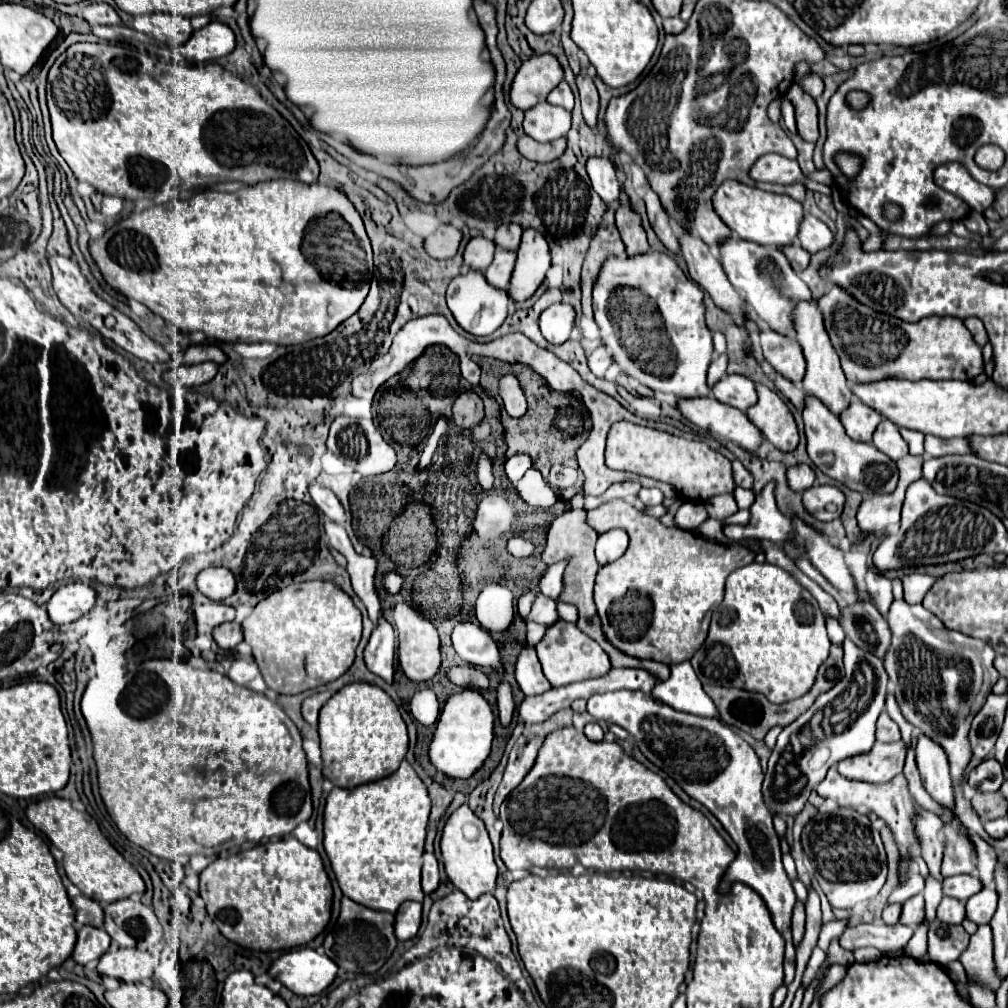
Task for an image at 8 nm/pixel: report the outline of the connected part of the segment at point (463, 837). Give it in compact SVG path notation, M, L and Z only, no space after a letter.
M468 804L460 806L448 818L444 832L442 832L440 848L442 848L442 858L444 858L444 868L446 868L448 878L470 900L476 900L482 894L494 892L498 868L496 868L496 862L494 862L494 856L492 856L492 842L488 838L484 822L468 808Z

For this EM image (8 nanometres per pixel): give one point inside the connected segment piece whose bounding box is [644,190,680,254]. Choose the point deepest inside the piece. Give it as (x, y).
(658, 218)

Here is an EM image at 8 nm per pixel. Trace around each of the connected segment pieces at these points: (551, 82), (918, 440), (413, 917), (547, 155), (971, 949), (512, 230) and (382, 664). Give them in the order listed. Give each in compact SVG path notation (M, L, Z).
M540 54L532 56L530 60L522 62L510 90L510 102L520 108L528 110L538 102L546 102L550 90L554 90L564 80L564 70L554 54Z
M900 428L900 434L908 442L910 454L924 454L924 434L922 432L910 430L910 428Z
M404 902L396 912L394 932L398 940L410 940L416 936L422 922L422 904L420 902Z
M522 136L518 140L518 152L532 160L532 162L552 162L556 158L560 158L566 150L566 138L548 142L548 144L540 144L536 140L532 140L530 136Z
M978 926L978 932L970 936L968 948L960 956L962 966L966 968L966 974L970 978L982 980L994 990L1000 986L1000 976L996 974L996 964L994 964L994 954L992 954L992 930L990 926Z
M504 224L496 230L494 244L504 250L516 250L520 244L520 236L522 236L522 228L518 224Z
M380 616L378 626L374 626L372 636L364 650L364 660L370 672L378 674L386 682L392 682L394 674L394 650L396 650L396 632L386 622L384 616Z

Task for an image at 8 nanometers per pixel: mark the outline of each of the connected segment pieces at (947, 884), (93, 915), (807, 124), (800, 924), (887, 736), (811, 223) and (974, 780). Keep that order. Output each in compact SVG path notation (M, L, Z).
M950 876L950 878L944 878L942 890L946 896L956 898L962 904L966 904L966 900L970 896L974 896L976 892L982 890L982 884L976 876Z
M76 896L72 898L74 910L76 910L76 922L78 924L90 924L96 928L104 926L104 910L100 904L88 896Z
M792 86L786 96L790 98L790 102L794 104L794 110L796 110L798 134L806 142L816 142L818 140L818 108L816 108L814 98L804 94L796 86Z
M798 900L796 906L794 906L794 914L792 914L792 940L794 940L794 946L798 946L804 938L804 922L806 922L804 904Z
M880 714L880 718L878 718L876 740L880 740L880 742L896 742L896 740L900 740L900 730L898 730L896 722L888 714Z
M810 214L804 216L804 224L800 226L798 240L800 240L802 248L808 250L810 254L826 250L826 248L830 248L834 244L834 236L828 230L828 226L824 222L820 222L818 218L810 216Z
M994 758L980 762L974 770L970 770L968 776L968 784L980 792L996 792L1002 780L1002 768Z

